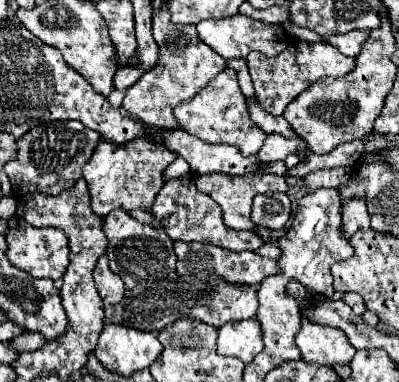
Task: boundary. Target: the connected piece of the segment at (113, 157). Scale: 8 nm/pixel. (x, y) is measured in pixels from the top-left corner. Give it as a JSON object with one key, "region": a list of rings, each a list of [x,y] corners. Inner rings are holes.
{"region":[[[101,139],[93,157],[83,167],[83,177],[87,181],[89,195],[91,195],[91,209],[101,219],[105,219],[113,209],[125,209],[125,211],[133,211],[141,207],[149,209],[157,193],[165,185],[163,179],[165,169],[175,159],[177,159],[175,153],[147,139],[135,139],[125,145],[107,143],[105,139]]]}

